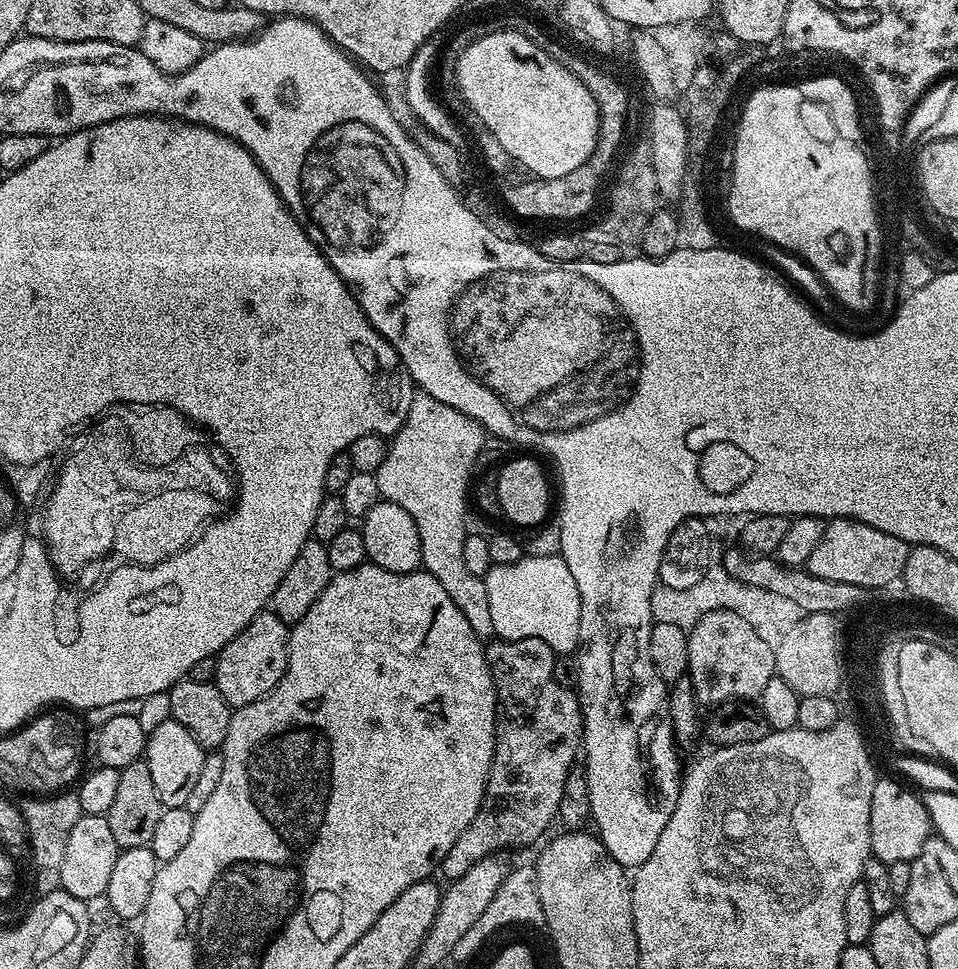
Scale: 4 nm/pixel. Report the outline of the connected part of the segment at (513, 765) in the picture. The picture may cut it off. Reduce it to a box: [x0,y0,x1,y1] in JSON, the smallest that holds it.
[439,638,584,882]

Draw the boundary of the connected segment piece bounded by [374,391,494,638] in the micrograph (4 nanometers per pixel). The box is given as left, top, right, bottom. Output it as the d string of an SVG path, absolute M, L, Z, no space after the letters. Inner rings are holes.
M417 391L410 402L406 422L391 437L386 462L382 462L374 475L381 497L402 506L414 518L422 542L423 571L438 578L442 590L462 610L462 618L470 622L470 630L478 637L488 638L494 633L490 598L483 579L470 574L462 554L470 533L464 515L468 504L470 508L472 467L484 448L484 439L486 433L477 420L462 414L462 410L454 410L454 406L446 406L446 402L438 402L438 398L430 398L430 394Z

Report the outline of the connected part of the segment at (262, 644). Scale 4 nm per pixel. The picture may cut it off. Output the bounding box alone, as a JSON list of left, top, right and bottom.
[214,610,289,710]

